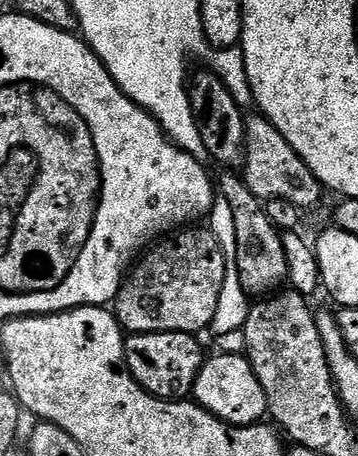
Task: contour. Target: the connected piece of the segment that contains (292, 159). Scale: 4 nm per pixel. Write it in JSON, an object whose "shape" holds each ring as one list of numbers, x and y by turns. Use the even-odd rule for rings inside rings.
{"shape":[[261,114,246,116,246,133,244,146,246,158,244,161,244,179,248,190,261,202,284,198,284,202,292,202,299,210,314,208,322,200,324,189,322,183,308,170,304,158,288,146,288,138,268,122,268,118]]}

